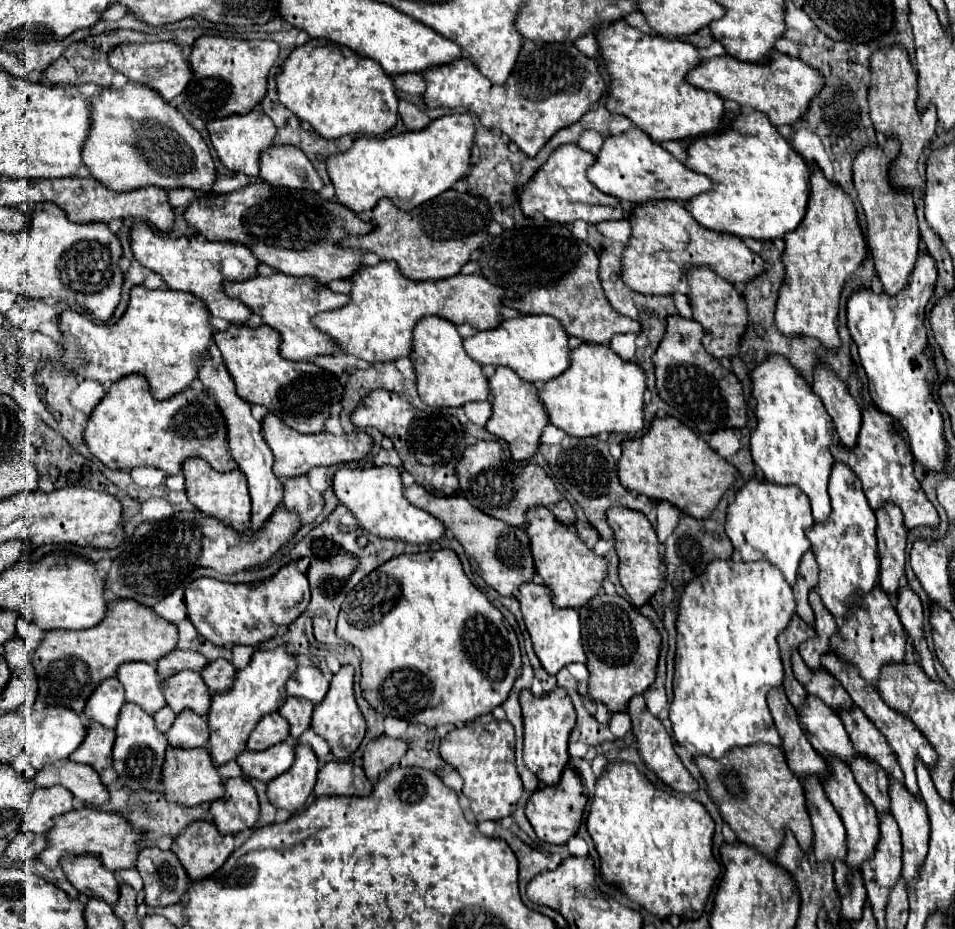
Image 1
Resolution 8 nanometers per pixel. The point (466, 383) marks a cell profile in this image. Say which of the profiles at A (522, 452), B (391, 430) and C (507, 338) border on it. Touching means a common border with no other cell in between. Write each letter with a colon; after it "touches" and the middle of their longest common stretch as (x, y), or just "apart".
A: touches (489, 387)
B: touches (441, 409)
C: touches (469, 355)

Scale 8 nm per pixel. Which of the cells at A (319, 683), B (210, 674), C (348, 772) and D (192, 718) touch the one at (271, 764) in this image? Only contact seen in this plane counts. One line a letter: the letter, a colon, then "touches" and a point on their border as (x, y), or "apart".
A: apart
B: apart
C: apart
D: apart

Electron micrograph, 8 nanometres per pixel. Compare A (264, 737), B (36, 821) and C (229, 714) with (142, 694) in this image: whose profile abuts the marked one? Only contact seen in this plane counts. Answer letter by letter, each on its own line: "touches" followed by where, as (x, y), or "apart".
A: apart
B: apart
C: apart

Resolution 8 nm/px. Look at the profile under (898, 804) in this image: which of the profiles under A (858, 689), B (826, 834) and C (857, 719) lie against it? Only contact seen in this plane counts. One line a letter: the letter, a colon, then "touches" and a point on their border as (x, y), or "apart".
A: touches (909, 790)
B: apart
C: touches (896, 779)

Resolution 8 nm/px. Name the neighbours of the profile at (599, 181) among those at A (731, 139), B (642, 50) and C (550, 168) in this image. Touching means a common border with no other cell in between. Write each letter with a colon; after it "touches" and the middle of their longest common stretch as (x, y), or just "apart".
A: touches (698, 173)
B: touches (648, 135)
C: touches (595, 185)

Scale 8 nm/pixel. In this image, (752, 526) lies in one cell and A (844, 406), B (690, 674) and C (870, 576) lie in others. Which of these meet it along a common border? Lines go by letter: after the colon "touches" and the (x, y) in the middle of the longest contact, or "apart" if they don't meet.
A: apart
B: touches (771, 563)
C: touches (807, 536)

